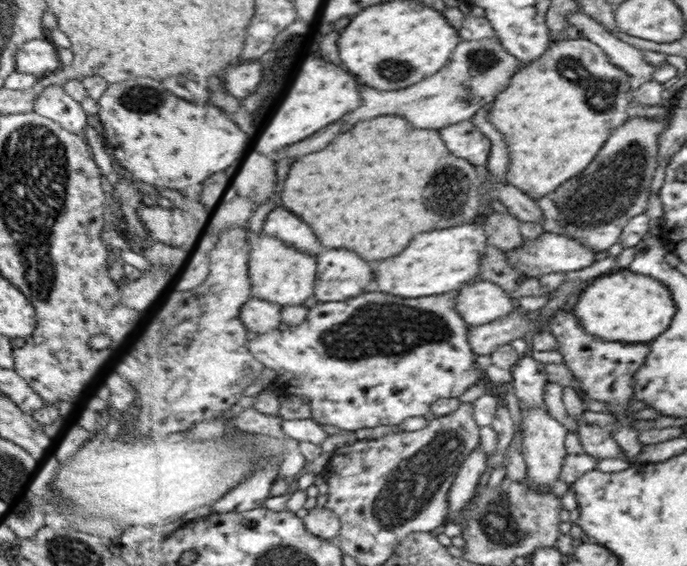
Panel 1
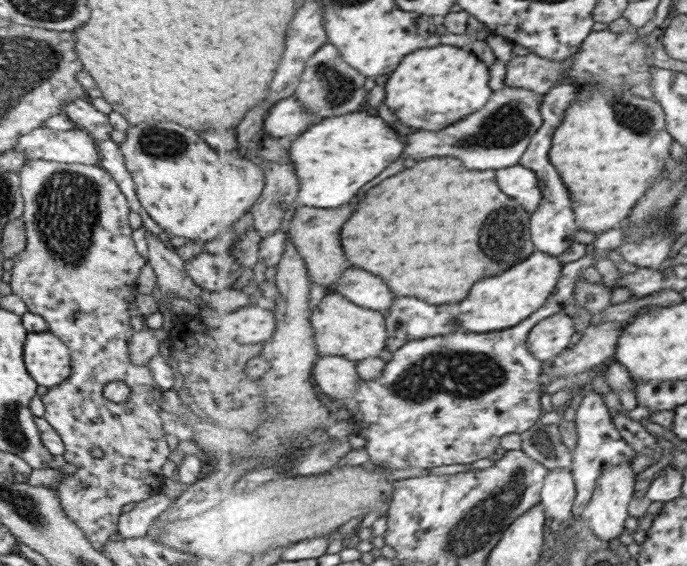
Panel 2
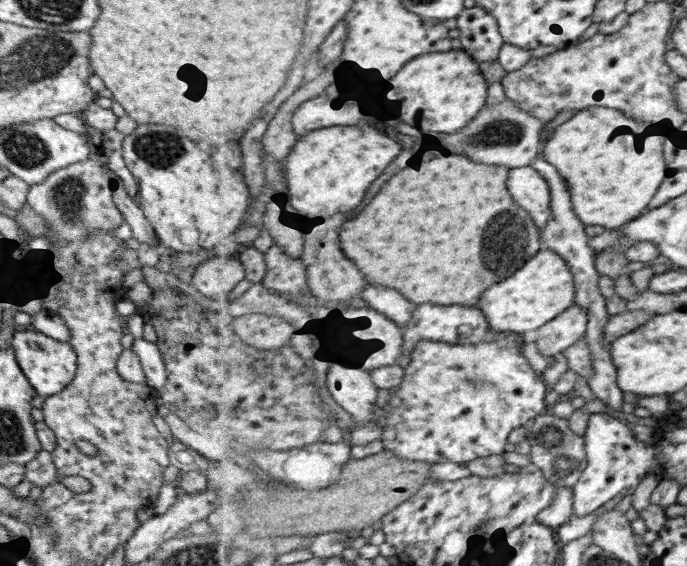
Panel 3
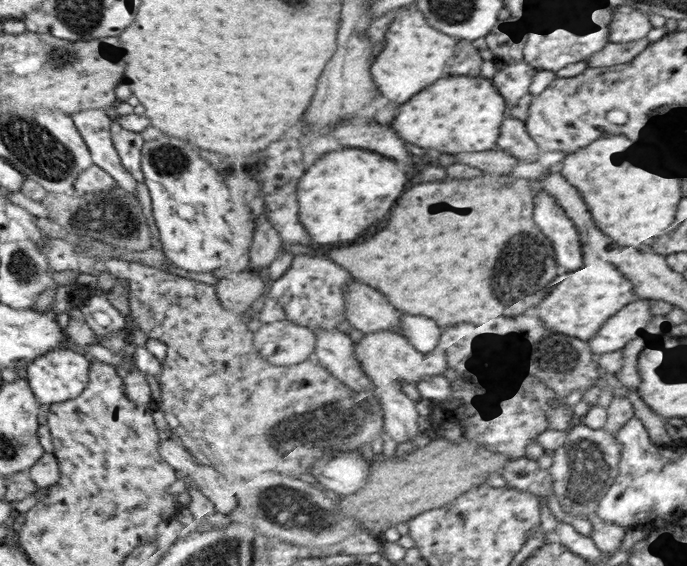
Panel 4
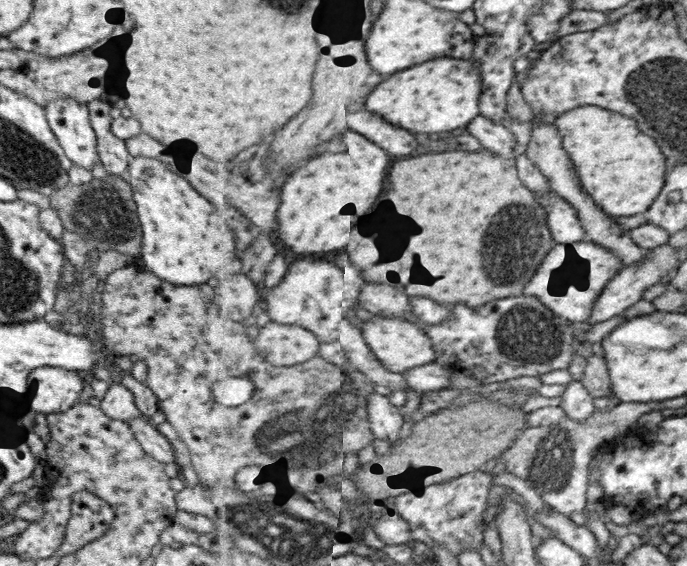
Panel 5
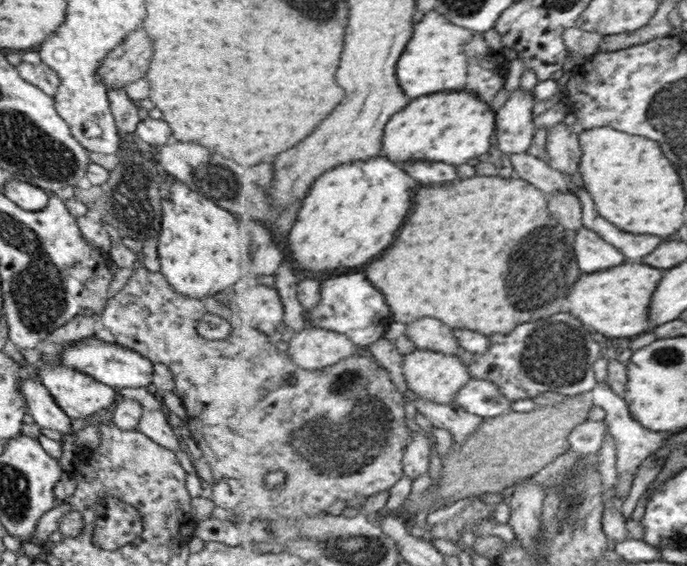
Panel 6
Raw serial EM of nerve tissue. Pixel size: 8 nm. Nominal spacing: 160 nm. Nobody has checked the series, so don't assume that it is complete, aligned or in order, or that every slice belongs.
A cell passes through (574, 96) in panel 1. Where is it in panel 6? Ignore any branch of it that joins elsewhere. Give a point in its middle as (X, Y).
(634, 186)

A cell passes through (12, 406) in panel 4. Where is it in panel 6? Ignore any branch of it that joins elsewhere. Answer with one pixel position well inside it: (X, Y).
(17, 486)

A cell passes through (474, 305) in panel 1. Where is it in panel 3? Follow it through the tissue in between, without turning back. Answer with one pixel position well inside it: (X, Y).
(569, 328)

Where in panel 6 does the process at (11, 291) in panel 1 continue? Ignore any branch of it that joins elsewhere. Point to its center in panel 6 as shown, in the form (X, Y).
(78, 395)

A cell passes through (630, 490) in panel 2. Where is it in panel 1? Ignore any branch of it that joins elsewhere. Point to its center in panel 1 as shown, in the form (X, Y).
(545, 438)

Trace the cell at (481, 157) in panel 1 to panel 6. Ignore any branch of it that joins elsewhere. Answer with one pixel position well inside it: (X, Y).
(595, 254)

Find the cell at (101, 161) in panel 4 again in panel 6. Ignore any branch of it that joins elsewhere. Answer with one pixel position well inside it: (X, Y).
(104, 2)

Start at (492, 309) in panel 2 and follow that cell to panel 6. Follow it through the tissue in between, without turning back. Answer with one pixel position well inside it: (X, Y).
(616, 303)

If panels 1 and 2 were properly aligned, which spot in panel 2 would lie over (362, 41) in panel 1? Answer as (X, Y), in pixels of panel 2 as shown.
(407, 84)

